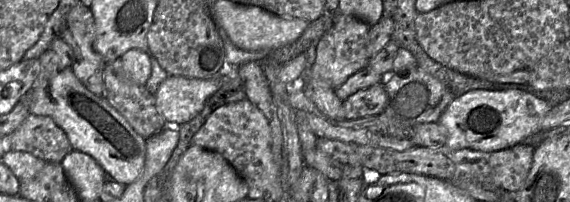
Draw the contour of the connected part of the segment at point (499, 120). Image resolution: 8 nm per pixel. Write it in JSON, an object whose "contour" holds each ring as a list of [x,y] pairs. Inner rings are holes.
{"contour":[[[473,90],[455,98],[438,123],[448,132],[447,147],[494,152],[522,143],[540,132],[542,120],[552,107],[533,93],[522,90]]]}

